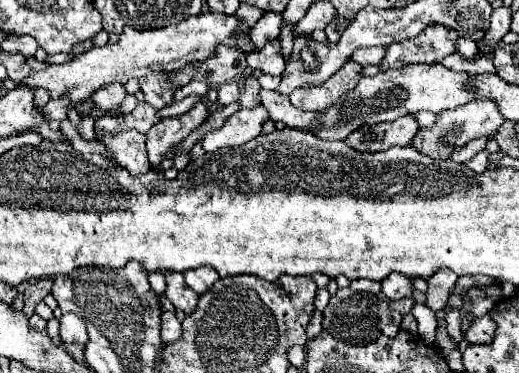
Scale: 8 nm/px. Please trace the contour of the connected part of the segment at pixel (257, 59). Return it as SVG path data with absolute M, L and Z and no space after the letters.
M272 40L270 46L264 46L264 50L246 54L248 68L254 72L282 72L284 58L280 54L278 40Z

